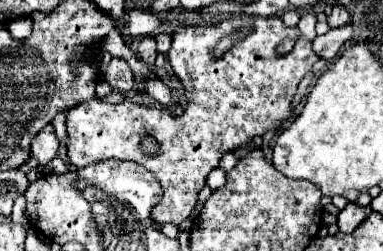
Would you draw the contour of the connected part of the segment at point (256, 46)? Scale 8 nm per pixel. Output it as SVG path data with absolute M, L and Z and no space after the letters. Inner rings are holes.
M243 18L243 20L237 20L237 28L213 28L213 26L177 28L177 32L173 34L171 50L169 50L169 58L171 56L173 58L183 58L183 56L197 58L197 66L193 62L181 60L181 82L183 82L185 96L187 96L187 108L181 116L175 116L175 114L171 114L169 108L161 108L161 106L147 106L147 108L139 106L131 98L125 98L119 104L107 104L107 102L95 100L95 98L89 102L81 102L75 108L71 108L67 114L67 130L69 130L67 156L69 156L69 162L77 168L85 168L85 166L97 164L101 160L109 160L109 158L135 160L135 162L143 164L149 172L157 174L157 178L163 186L163 192L165 192L163 200L151 210L153 222L157 222L157 224L171 222L171 224L179 226L183 220L189 218L191 210L197 204L199 190L205 186L209 172L219 166L219 160L223 154L233 152L241 146L247 146L255 136L263 136L265 132L277 128L279 124L283 124L291 118L291 100L297 92L297 86L299 86L301 78L319 60L319 56L313 54L311 40L301 36L297 26L287 28L281 18ZM253 24L257 24L253 34L249 34L243 42L235 44L221 60L213 60L211 50L221 38L229 38L235 30L239 30L243 26L253 26ZM287 36L293 36L297 40L297 44L287 56L277 56L275 48ZM145 136L151 136L159 144L159 154L147 156L141 150L141 140Z

